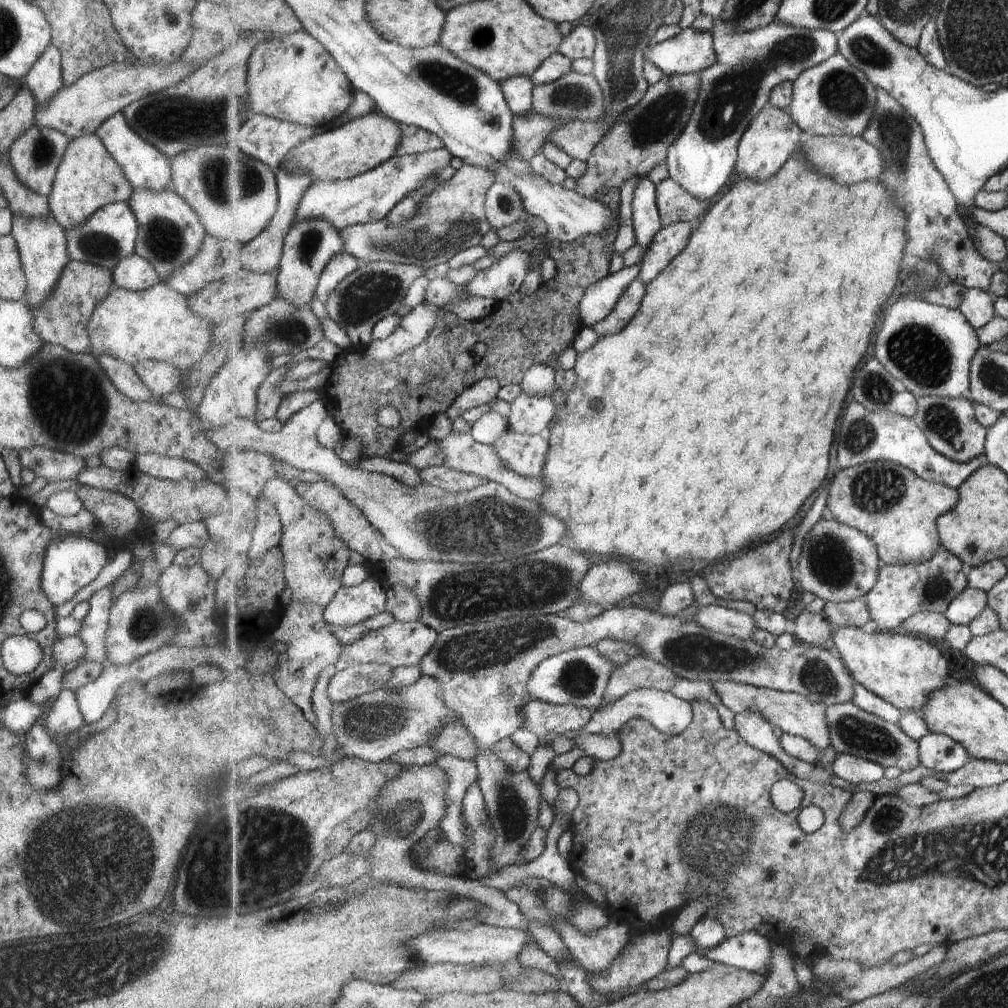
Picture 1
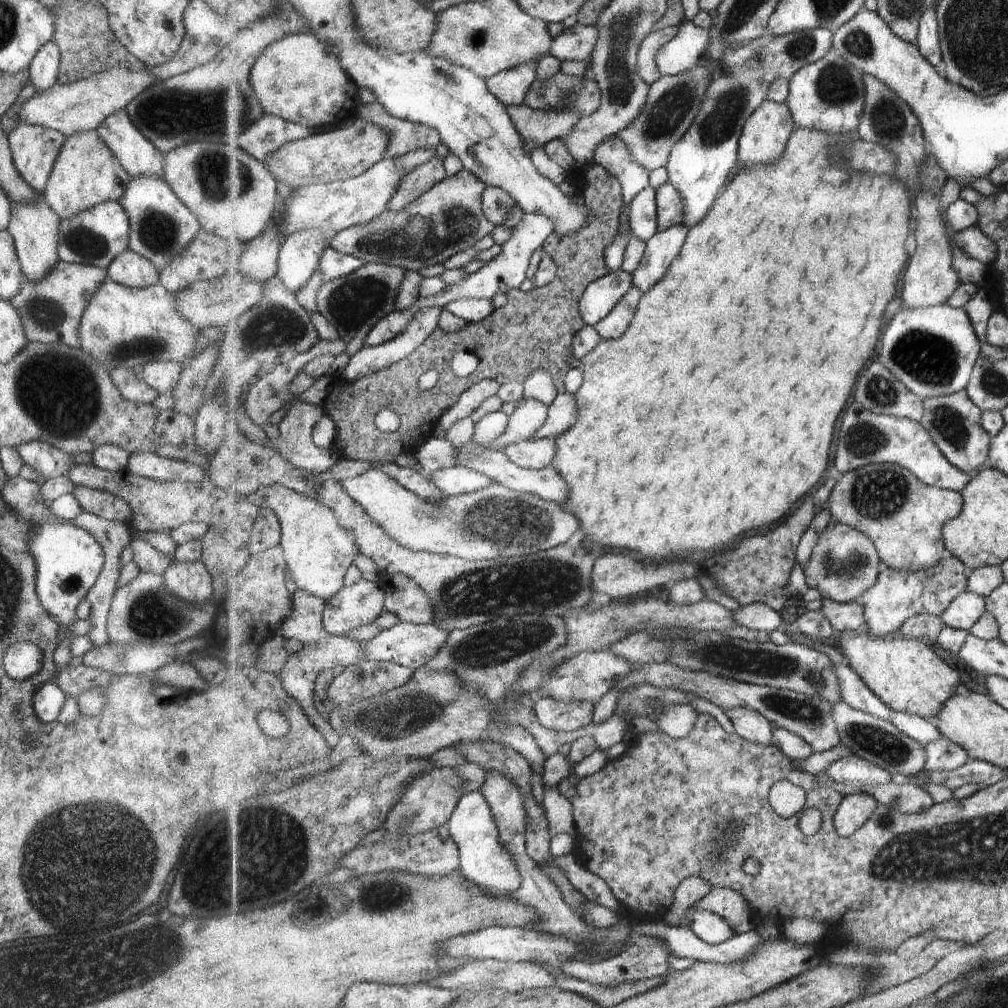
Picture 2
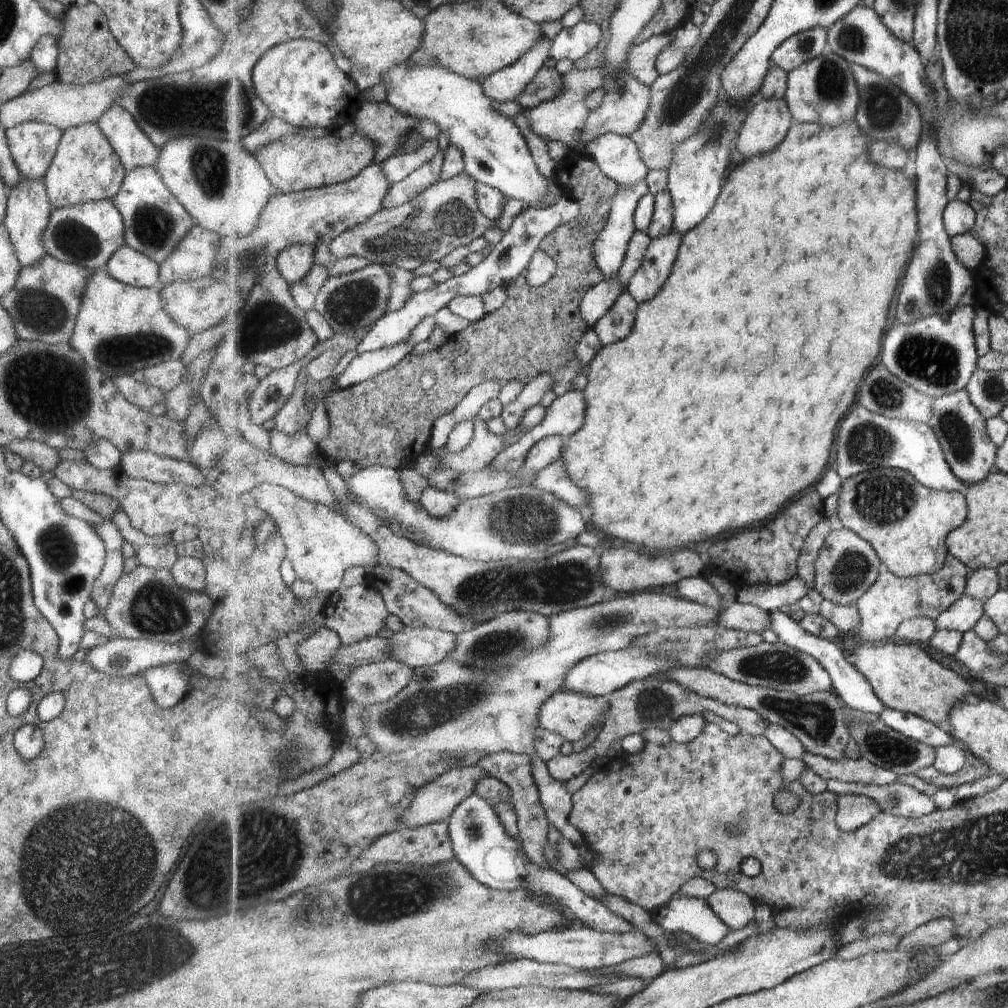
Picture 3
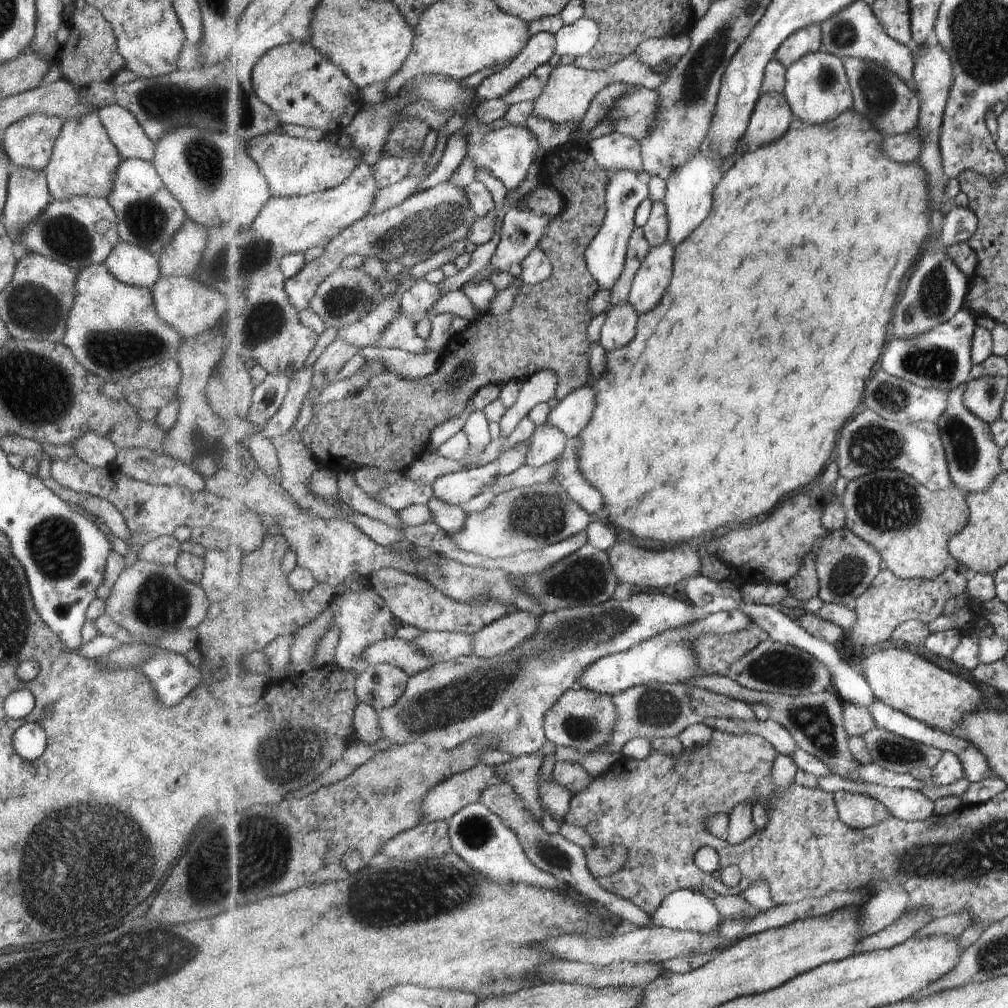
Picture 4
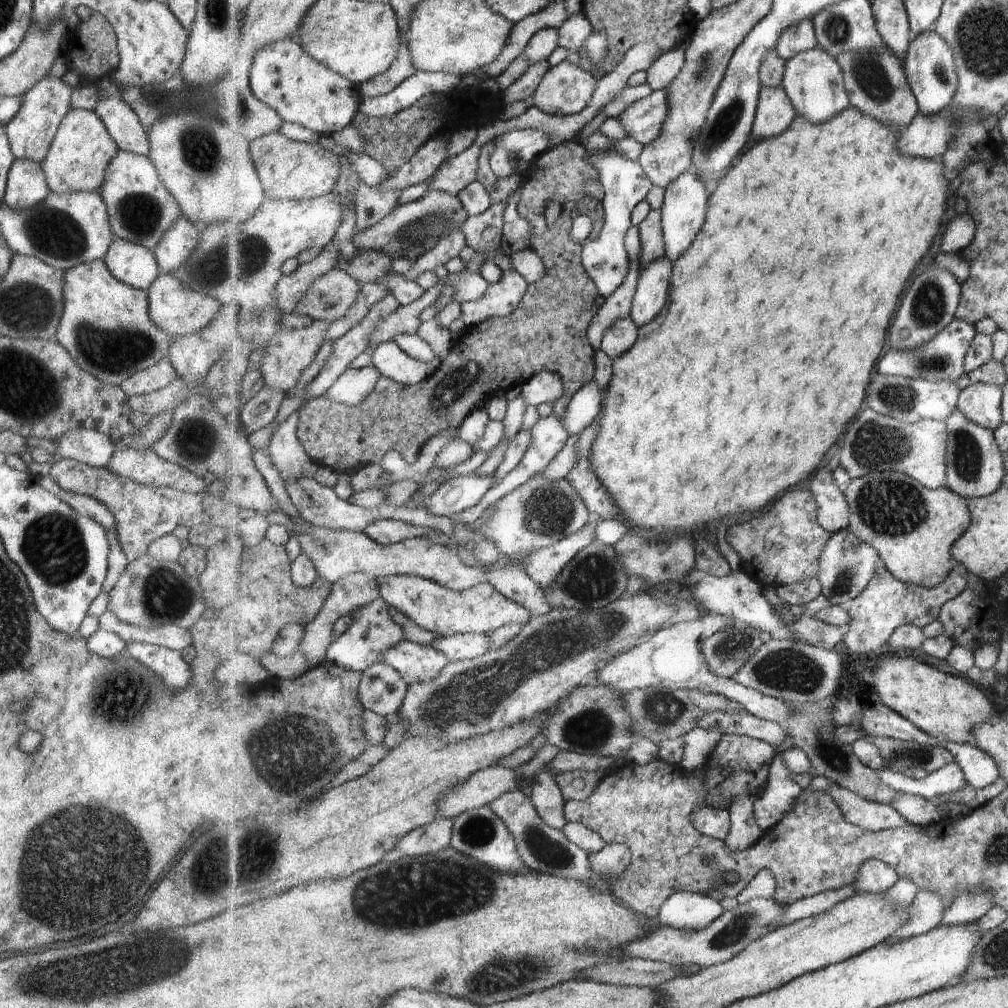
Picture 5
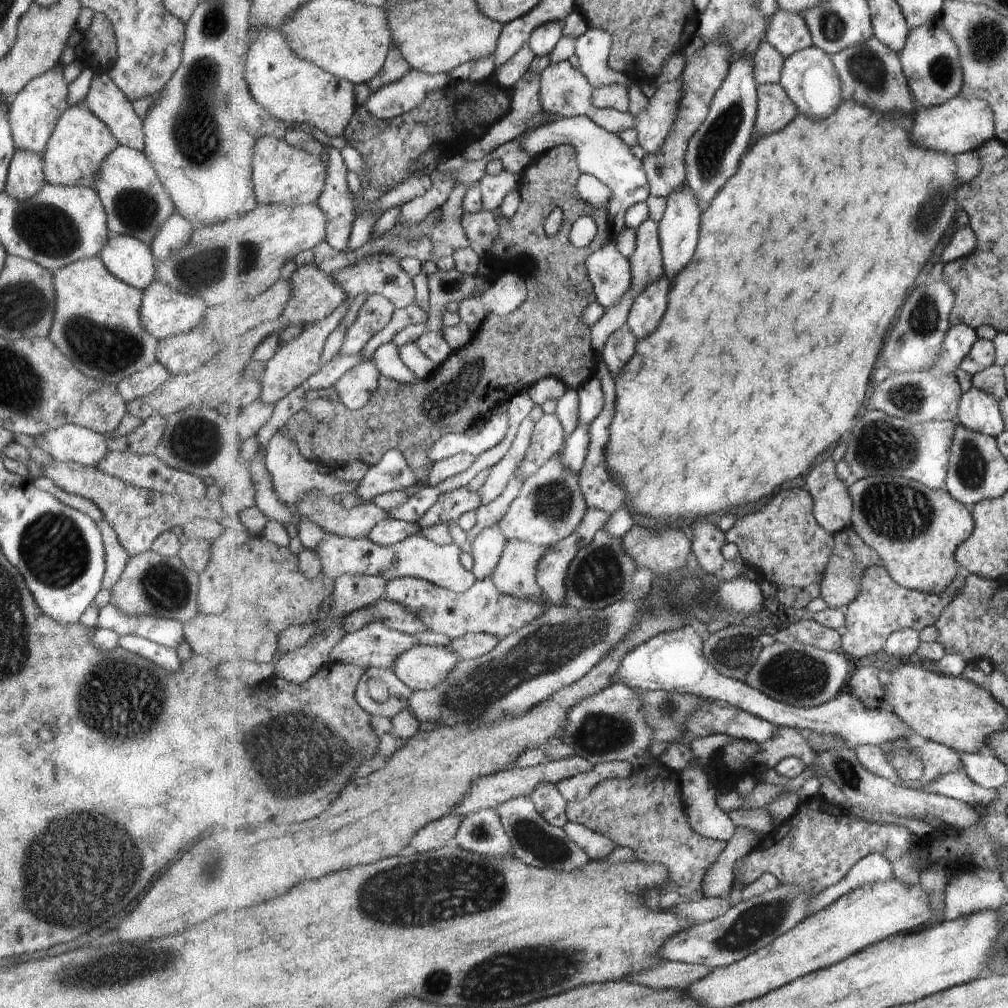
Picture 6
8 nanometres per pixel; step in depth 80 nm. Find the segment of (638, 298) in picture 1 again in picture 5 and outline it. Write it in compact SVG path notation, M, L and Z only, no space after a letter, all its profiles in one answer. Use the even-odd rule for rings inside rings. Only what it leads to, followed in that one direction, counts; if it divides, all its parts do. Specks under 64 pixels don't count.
M630 316L617 321L606 330L600 350L606 352L613 360L621 357L634 348L639 338L638 330L639 327Z

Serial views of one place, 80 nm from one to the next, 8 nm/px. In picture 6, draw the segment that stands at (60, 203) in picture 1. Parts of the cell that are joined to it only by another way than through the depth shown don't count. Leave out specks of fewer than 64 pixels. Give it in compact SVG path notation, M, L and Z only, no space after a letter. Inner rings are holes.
M82 104L68 106L56 120L42 152L42 173L47 183L91 187L99 162L118 142L108 126Z

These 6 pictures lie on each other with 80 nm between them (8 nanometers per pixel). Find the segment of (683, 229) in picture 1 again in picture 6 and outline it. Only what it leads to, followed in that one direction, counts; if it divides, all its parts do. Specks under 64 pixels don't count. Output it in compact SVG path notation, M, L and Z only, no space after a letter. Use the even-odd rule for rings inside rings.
M665 274L656 283L650 284L636 298L630 310L627 325L639 341L659 328L663 314L667 310L667 296L671 290L669 282L670 279Z

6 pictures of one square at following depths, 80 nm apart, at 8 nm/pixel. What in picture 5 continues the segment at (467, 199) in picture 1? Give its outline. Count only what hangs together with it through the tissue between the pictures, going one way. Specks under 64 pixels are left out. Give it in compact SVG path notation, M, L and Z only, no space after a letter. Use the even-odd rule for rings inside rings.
M447 191L427 192L422 198L399 206L381 223L363 233L353 227L351 242L359 251L363 249L383 251L393 258L403 257L417 260L427 251L435 248L436 242L441 237L460 230L468 218L468 212L458 196L453 196ZM331 242L315 260L300 266L292 275L283 275L276 286L276 303L283 316L295 312L313 281L335 268L341 256L341 244Z

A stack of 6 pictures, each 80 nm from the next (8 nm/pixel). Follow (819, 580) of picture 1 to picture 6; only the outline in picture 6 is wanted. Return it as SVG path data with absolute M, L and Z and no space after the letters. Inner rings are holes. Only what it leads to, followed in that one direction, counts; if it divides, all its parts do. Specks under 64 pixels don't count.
M851 527L841 529L834 534L835 550L832 559L826 568L824 581L821 584L822 599L828 608L840 609L851 604L859 596L862 588L862 578L865 577L866 570L870 566L883 566L884 562L864 540L857 534L857 531Z

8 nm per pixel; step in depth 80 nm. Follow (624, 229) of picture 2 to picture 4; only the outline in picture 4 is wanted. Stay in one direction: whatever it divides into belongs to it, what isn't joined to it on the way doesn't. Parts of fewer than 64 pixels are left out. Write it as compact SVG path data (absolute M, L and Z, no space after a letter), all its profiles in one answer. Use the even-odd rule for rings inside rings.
M613 132L587 142L587 148L595 160L607 171L621 172L645 170L642 159L642 146L635 138Z

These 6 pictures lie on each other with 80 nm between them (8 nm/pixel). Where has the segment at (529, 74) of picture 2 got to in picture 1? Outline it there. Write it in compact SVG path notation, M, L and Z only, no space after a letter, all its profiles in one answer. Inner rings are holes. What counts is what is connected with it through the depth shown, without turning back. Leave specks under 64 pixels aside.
M513 76L507 80L500 82L503 88L503 94L510 104L511 111L515 116L529 114L533 107L533 92L535 92L535 84L531 80L531 76Z

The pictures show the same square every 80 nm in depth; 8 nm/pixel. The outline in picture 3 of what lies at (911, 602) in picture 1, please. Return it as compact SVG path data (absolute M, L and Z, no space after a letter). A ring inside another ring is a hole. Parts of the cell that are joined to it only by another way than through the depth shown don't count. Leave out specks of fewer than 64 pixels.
M950 555L946 565L936 573L900 577L894 572L883 572L878 581L855 603L861 615L857 628L858 641L882 643L895 640L899 625L906 620L927 617L934 621L943 614L954 602L966 594L971 568L958 558Z

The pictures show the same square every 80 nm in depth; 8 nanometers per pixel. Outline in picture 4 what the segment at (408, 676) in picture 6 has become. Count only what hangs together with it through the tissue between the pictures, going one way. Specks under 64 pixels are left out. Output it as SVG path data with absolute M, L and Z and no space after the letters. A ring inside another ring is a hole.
M395 637L371 645L364 654L364 662L355 668L359 675L367 665L389 663L404 670L409 678L424 670L431 669L435 662L429 655L418 649L412 641Z

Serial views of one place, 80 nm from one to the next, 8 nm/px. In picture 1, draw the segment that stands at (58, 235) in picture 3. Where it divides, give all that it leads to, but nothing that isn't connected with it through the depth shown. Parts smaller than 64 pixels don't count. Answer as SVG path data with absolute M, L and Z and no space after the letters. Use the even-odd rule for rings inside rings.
M118 201L101 206L83 224L67 230L64 234L69 260L89 262L112 271L120 258L134 253L137 220L129 208L129 202Z

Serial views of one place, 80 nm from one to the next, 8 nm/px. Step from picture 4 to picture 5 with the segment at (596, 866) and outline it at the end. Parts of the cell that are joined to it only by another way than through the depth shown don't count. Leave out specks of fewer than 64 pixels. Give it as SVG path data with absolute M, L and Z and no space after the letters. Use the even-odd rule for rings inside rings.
M625 843L607 844L601 852L589 854L591 870L602 875L622 874L631 863L632 853Z

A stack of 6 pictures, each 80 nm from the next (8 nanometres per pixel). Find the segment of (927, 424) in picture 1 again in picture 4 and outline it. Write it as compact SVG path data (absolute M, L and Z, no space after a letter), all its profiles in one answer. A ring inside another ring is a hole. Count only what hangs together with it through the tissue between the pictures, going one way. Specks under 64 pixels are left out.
M969 382L950 392L946 413L937 424L942 430L942 439L946 447L951 480L965 493L987 492L994 485L1002 470L1002 449L995 442L991 425L973 414L963 402Z

